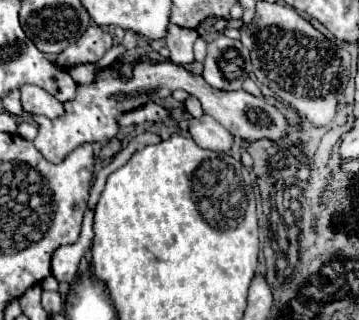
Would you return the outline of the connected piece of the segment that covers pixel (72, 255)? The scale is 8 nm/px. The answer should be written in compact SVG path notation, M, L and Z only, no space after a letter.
M89 230L89 234L83 232L81 238L75 244L59 246L53 252L53 258L51 258L51 274L59 282L69 282L71 284L75 280L77 270L79 270L79 260L83 258L83 254L87 252L87 248L91 246L91 240L93 240L93 232Z

